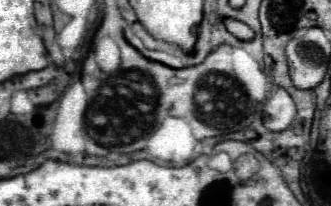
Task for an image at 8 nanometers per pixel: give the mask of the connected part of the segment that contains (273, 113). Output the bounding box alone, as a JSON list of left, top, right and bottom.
[262,87,296,131]

